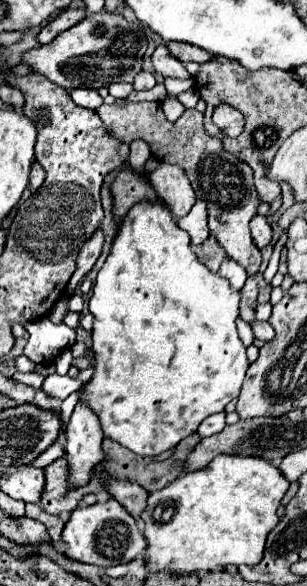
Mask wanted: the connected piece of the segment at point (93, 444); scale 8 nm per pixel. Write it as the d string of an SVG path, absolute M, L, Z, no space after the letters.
M79 402L67 424L67 460L69 460L69 486L83 486L91 478L93 466L103 460L103 430L99 416L91 412L87 402Z

